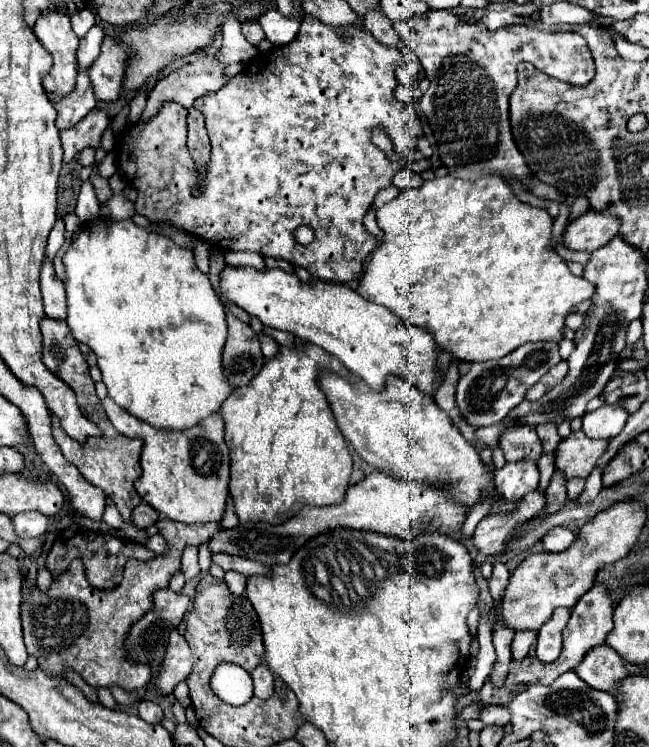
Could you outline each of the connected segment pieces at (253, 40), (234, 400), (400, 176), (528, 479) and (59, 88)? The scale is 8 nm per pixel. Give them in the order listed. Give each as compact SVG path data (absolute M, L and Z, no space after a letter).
M247 22L241 27L245 38L254 46L258 46L266 38L259 22Z
M314 344L302 348L280 348L278 356L268 360L256 374L252 384L236 390L220 408L224 420L226 444L230 448L230 496L234 512L240 524L266 522L280 524L290 520L304 506L328 506L340 504L346 496L348 480L352 474L352 456L348 452L346 438L340 434L332 408L316 384L318 370L332 370L340 376L348 376L348 368L340 360L324 352Z
M400 170L396 176L394 176L394 182L392 182L398 190L404 190L404 188L420 188L424 184L424 180L420 178L420 174L412 172L412 170Z
M520 460L514 464L506 464L504 468L494 472L496 494L504 502L516 502L524 498L528 492L538 488L540 472L532 460Z
M44 10L34 24L34 34L50 52L54 64L42 84L56 94L70 94L76 90L76 50L78 36L72 32L70 14L60 10Z

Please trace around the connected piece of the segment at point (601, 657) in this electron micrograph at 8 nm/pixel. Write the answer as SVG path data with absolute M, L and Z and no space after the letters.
M602 644L598 648L592 648L584 656L582 664L576 668L576 674L590 688L616 694L618 680L624 680L624 676L628 676L628 670L620 654L616 654L610 646Z

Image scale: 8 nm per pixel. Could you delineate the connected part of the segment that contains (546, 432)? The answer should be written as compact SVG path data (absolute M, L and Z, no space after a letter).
M540 424L536 428L540 440L542 440L542 446L544 446L544 452L554 452L560 444L560 436L558 436L558 430L556 430L556 424Z

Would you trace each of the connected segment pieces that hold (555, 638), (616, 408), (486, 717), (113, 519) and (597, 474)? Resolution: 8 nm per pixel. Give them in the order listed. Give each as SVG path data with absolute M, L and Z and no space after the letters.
M556 608L552 618L538 630L536 658L544 664L554 662L562 652L562 630L570 618L570 608Z
M604 404L594 412L586 412L582 418L584 434L590 438L602 438L610 440L618 436L626 424L628 412L620 408L620 404Z
M484 706L480 720L488 726L506 726L510 724L510 712L502 706Z
M108 504L108 506L106 506L102 520L104 520L106 526L112 528L112 530L116 530L116 528L120 528L120 526L124 524L124 520L122 520L122 516L120 516L120 512L118 512L118 508L116 508L114 504Z
M596 466L596 468L592 470L592 474L588 476L588 480L586 480L586 488L584 488L584 492L580 494L578 504L584 504L584 502L594 500L600 490L602 490L602 470Z

